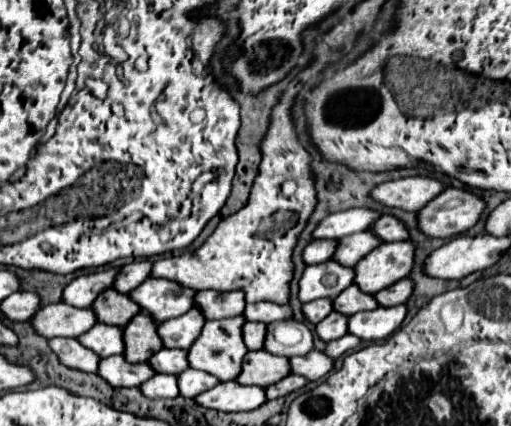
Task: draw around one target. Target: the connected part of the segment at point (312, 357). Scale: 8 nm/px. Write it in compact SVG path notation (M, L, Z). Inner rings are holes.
M313 348L305 356L293 356L291 358L291 366L293 366L293 374L301 374L307 380L315 382L315 380L327 376L333 370L335 360L331 356L327 356L325 352Z

